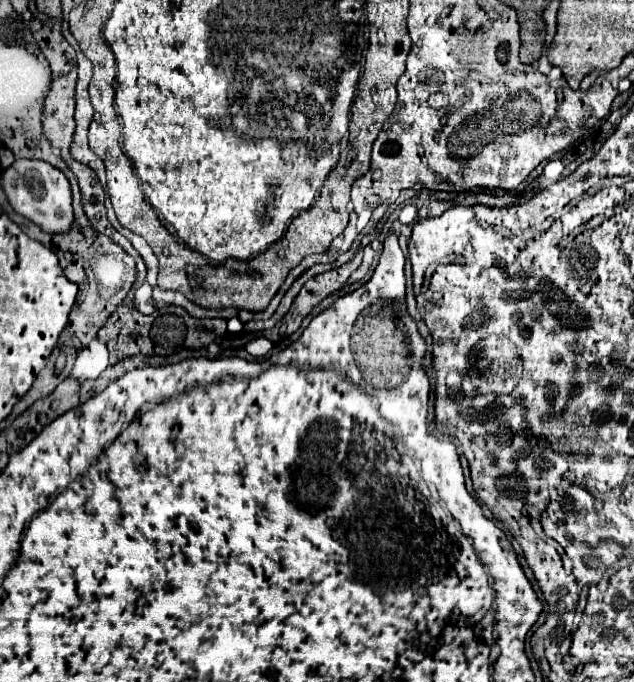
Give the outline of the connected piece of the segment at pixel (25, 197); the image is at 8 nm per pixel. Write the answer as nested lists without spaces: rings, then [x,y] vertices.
[[[17,159],[1,177],[3,189],[7,193],[7,199],[11,207],[23,215],[25,219],[33,221],[41,231],[57,235],[57,233],[69,233],[73,225],[73,205],[71,205],[71,187],[67,177],[53,165],[45,161],[33,161],[33,159]]]

